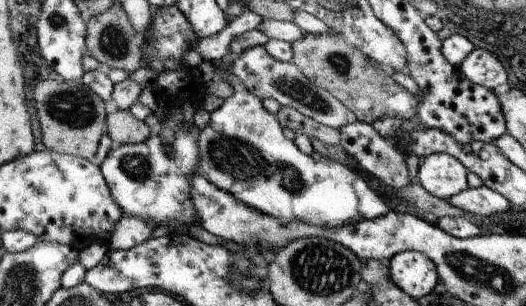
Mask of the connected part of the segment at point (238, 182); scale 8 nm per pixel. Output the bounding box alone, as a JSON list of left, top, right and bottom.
[198,29,390,228]

